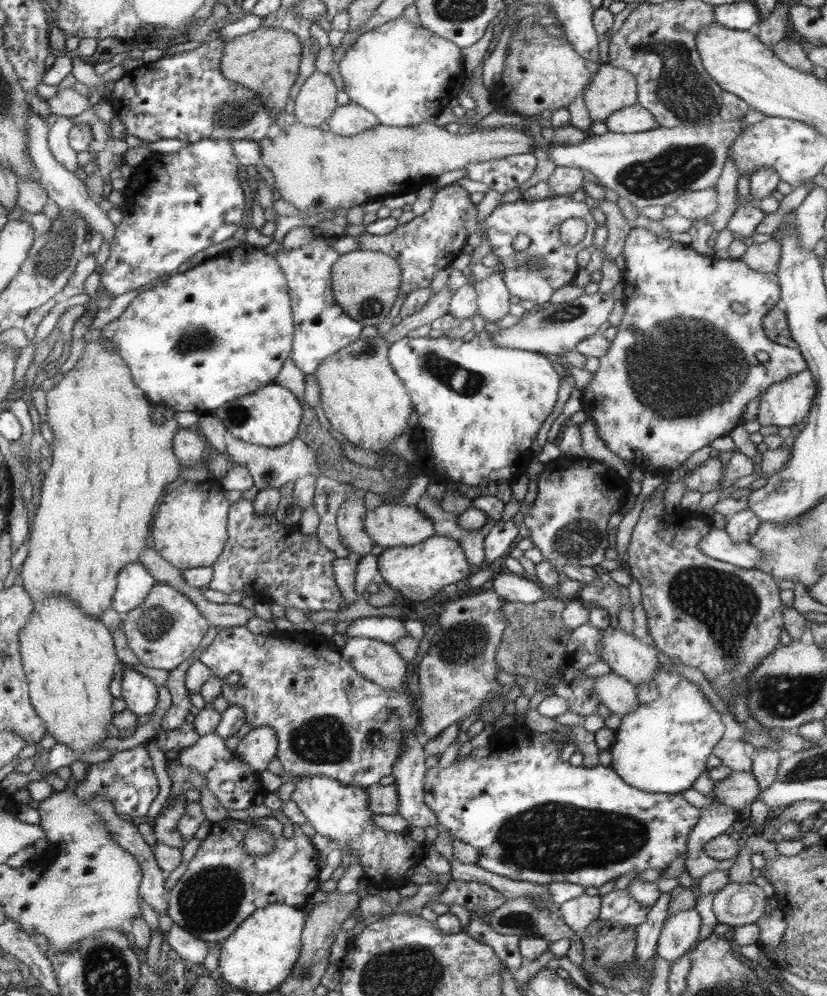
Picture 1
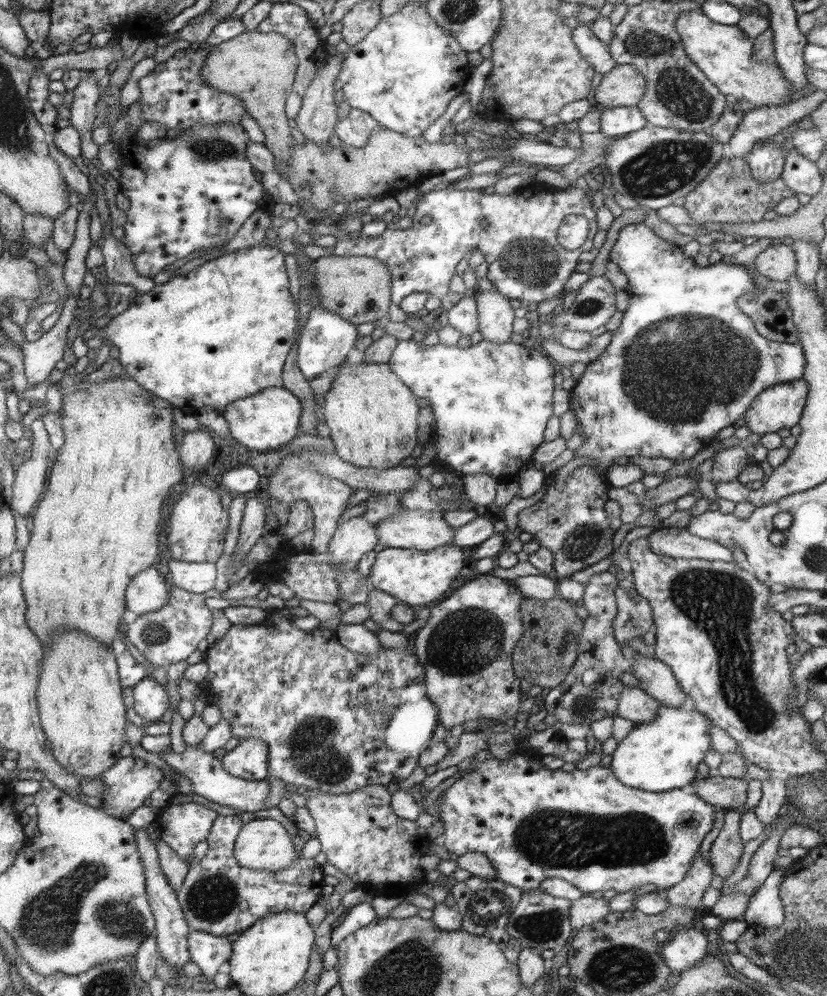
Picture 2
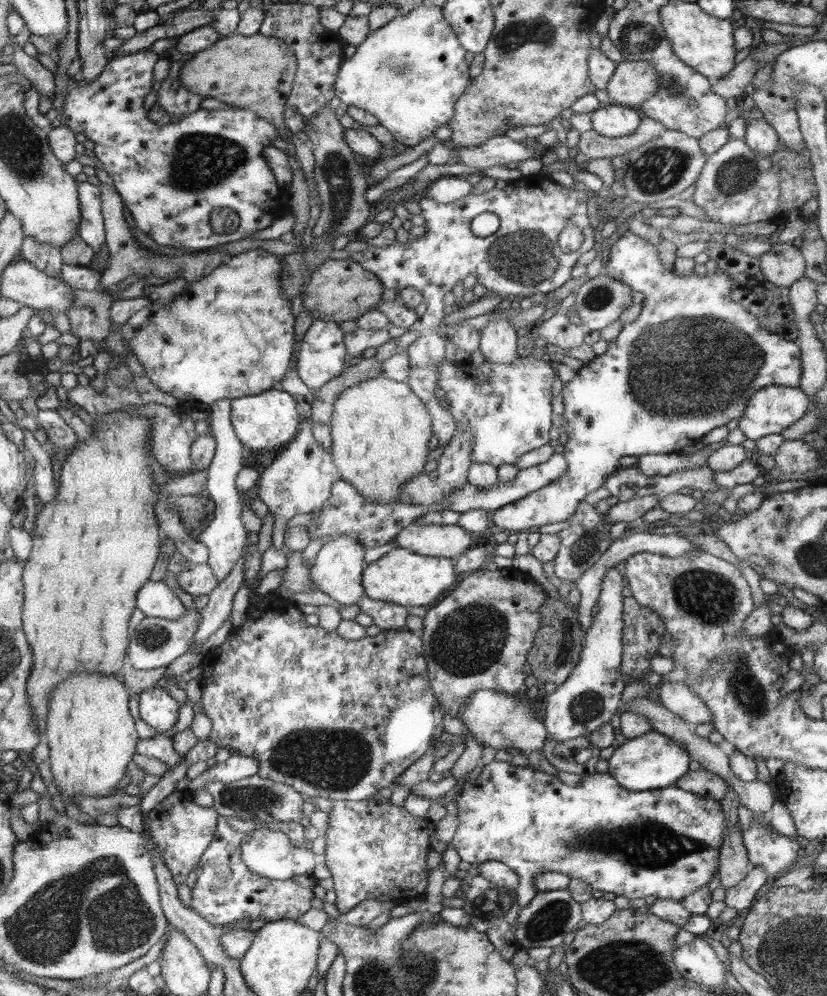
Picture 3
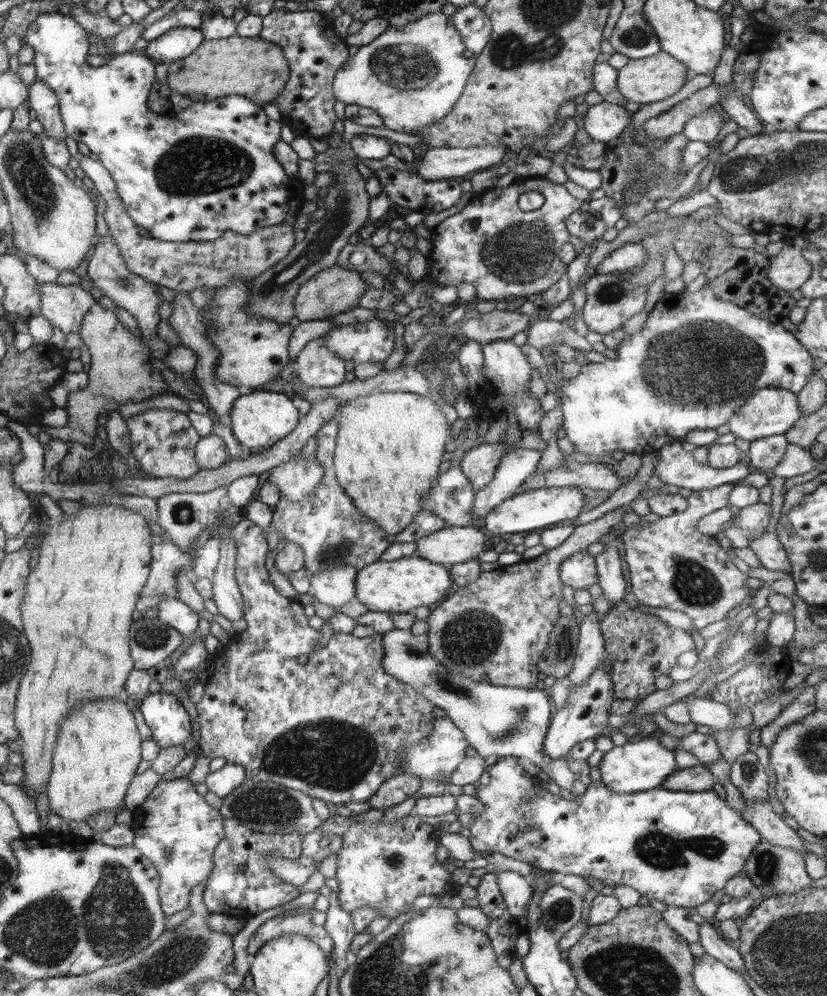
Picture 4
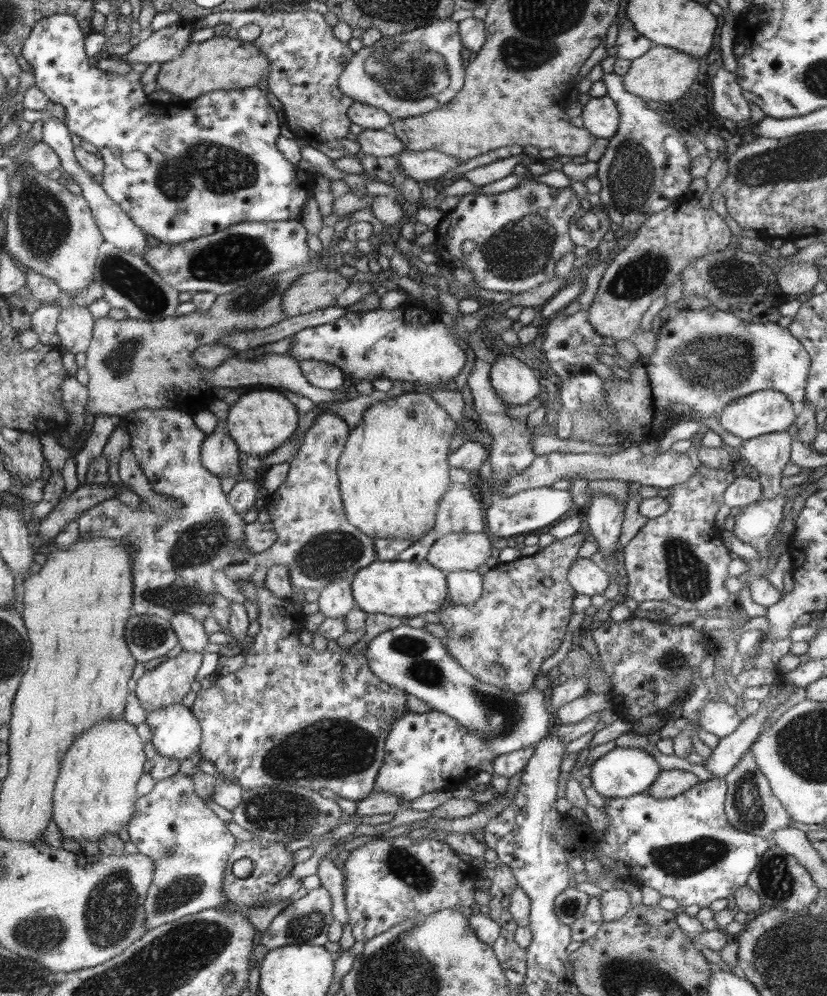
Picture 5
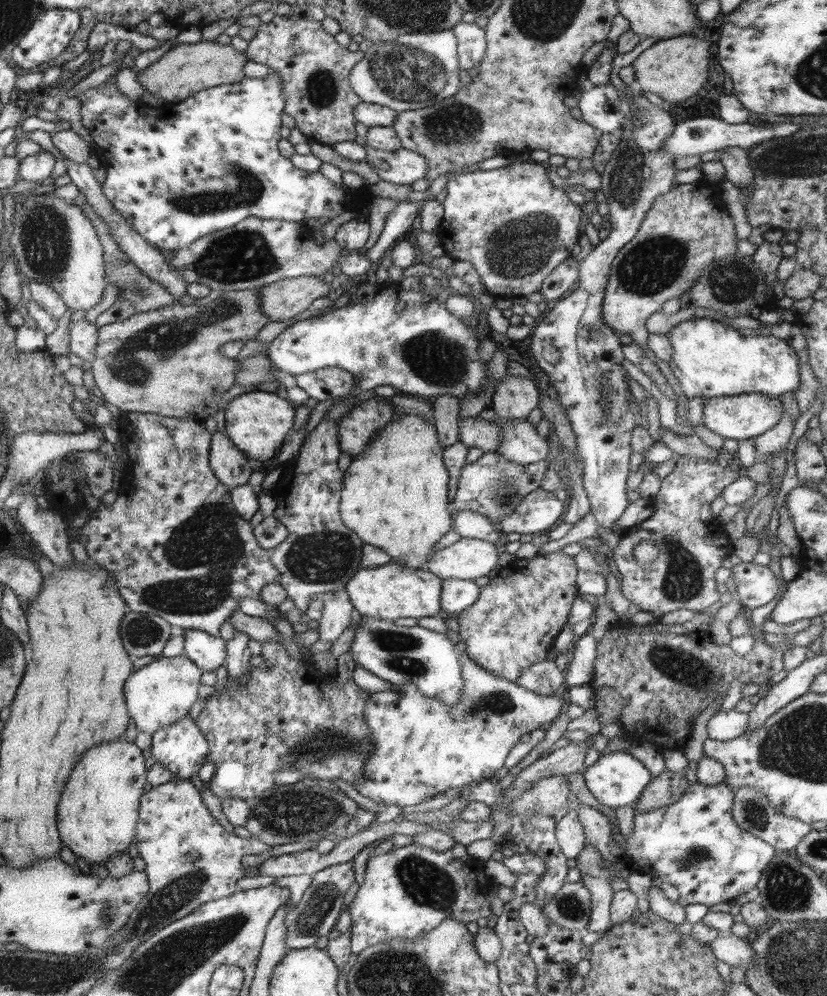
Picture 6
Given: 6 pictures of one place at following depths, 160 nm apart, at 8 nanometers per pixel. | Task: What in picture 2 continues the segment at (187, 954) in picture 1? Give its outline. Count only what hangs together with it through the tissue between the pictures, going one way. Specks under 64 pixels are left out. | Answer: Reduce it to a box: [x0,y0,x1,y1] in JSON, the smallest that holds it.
[188,931,233,979]

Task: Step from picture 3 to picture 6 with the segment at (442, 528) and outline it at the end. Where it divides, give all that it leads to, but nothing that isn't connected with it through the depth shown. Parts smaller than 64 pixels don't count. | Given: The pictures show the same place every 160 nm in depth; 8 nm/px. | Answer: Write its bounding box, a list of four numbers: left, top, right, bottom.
[426,538,498,581]

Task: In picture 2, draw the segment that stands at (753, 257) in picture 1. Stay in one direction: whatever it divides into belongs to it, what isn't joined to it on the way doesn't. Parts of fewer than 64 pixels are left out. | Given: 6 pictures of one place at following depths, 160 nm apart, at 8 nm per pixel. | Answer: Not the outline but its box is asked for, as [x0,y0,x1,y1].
[753,243,797,282]

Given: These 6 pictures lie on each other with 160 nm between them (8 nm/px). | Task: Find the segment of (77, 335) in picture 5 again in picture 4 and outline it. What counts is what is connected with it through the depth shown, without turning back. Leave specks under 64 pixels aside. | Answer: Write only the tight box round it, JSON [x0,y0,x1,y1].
[39,282,97,334]

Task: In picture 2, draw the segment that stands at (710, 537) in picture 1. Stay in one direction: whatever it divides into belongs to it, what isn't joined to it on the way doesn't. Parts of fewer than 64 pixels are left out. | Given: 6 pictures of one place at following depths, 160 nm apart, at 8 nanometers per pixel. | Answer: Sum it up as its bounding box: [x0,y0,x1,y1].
[649,527,733,562]

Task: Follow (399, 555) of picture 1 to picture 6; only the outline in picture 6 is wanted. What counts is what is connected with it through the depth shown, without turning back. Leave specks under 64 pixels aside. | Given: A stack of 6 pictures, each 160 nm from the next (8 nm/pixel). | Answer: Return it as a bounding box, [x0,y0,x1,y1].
[345,562,444,621]

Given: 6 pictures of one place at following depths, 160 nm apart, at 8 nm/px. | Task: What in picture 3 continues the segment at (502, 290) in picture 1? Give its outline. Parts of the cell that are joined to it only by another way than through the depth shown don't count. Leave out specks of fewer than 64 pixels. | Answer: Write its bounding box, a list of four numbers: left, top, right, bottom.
[480,309,519,365]

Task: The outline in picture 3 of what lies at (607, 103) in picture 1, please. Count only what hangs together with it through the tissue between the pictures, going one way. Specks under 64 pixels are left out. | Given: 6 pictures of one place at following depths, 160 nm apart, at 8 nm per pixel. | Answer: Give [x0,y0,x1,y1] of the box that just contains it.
[607,59,662,108]

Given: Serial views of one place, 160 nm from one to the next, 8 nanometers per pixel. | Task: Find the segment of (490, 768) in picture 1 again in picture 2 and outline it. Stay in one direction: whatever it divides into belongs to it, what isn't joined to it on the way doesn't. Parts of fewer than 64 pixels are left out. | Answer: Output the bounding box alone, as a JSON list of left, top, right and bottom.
[436,754,716,894]

